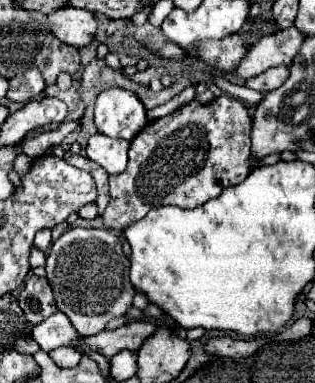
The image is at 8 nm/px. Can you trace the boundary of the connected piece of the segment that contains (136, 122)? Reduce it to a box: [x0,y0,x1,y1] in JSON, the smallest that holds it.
[95,88,146,140]

